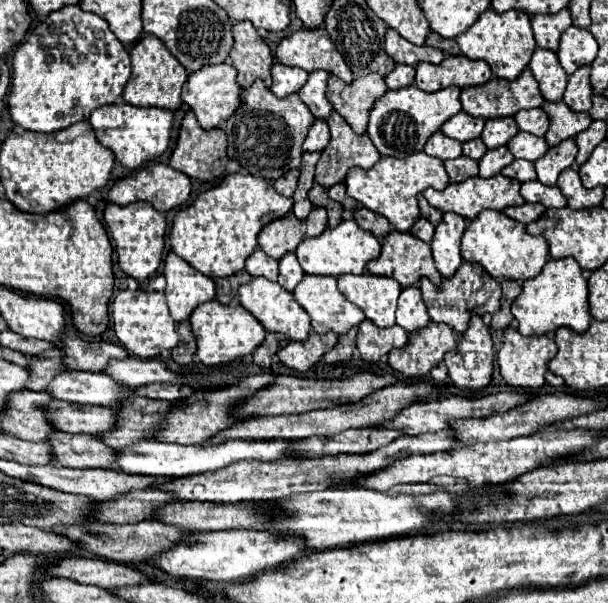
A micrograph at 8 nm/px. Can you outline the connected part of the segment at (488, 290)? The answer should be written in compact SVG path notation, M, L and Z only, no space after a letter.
M462 262L460 268L456 270L456 274L452 278L444 278L442 284L432 284L428 278L420 280L420 290L422 290L422 298L424 304L428 308L428 314L434 322L444 322L448 326L452 326L458 334L466 332L468 322L470 322L470 314L492 314L496 312L496 308L500 308L500 284L498 280L494 280L492 276L488 276L488 272L484 272L484 268L480 264L472 264L472 262Z

